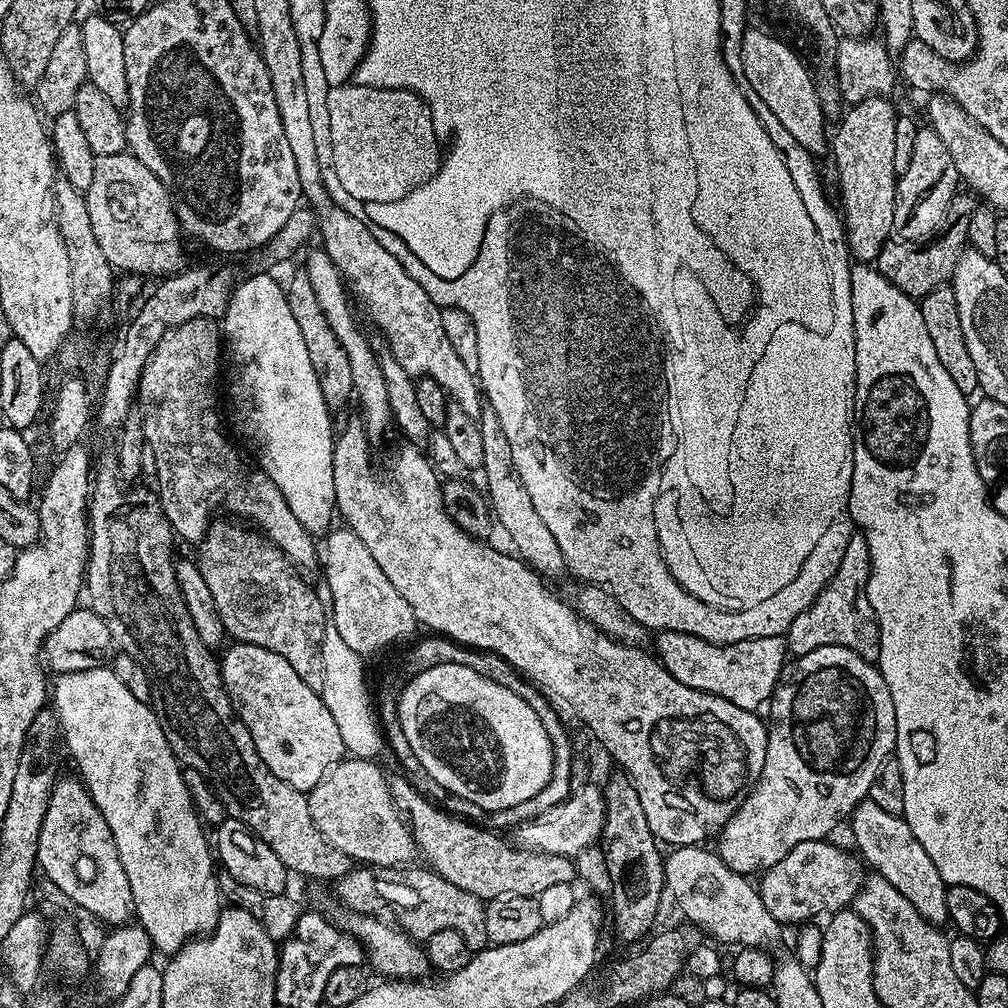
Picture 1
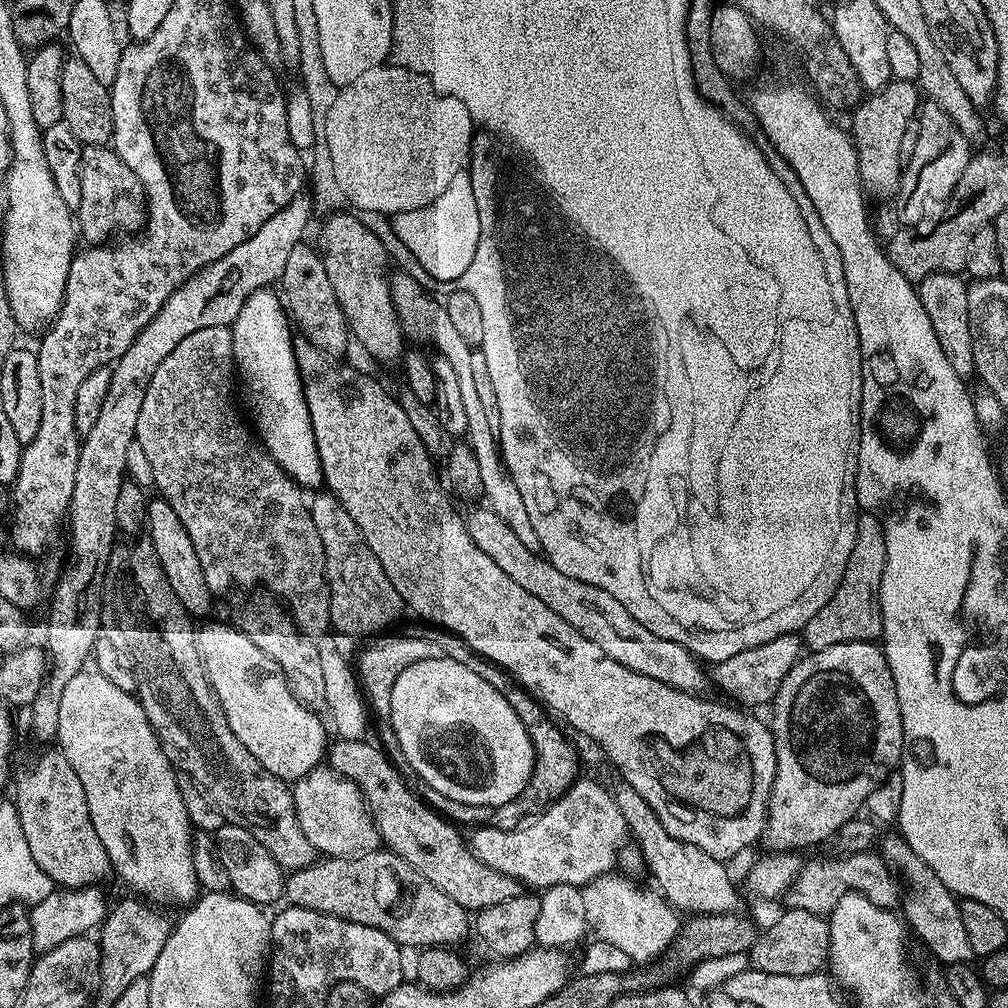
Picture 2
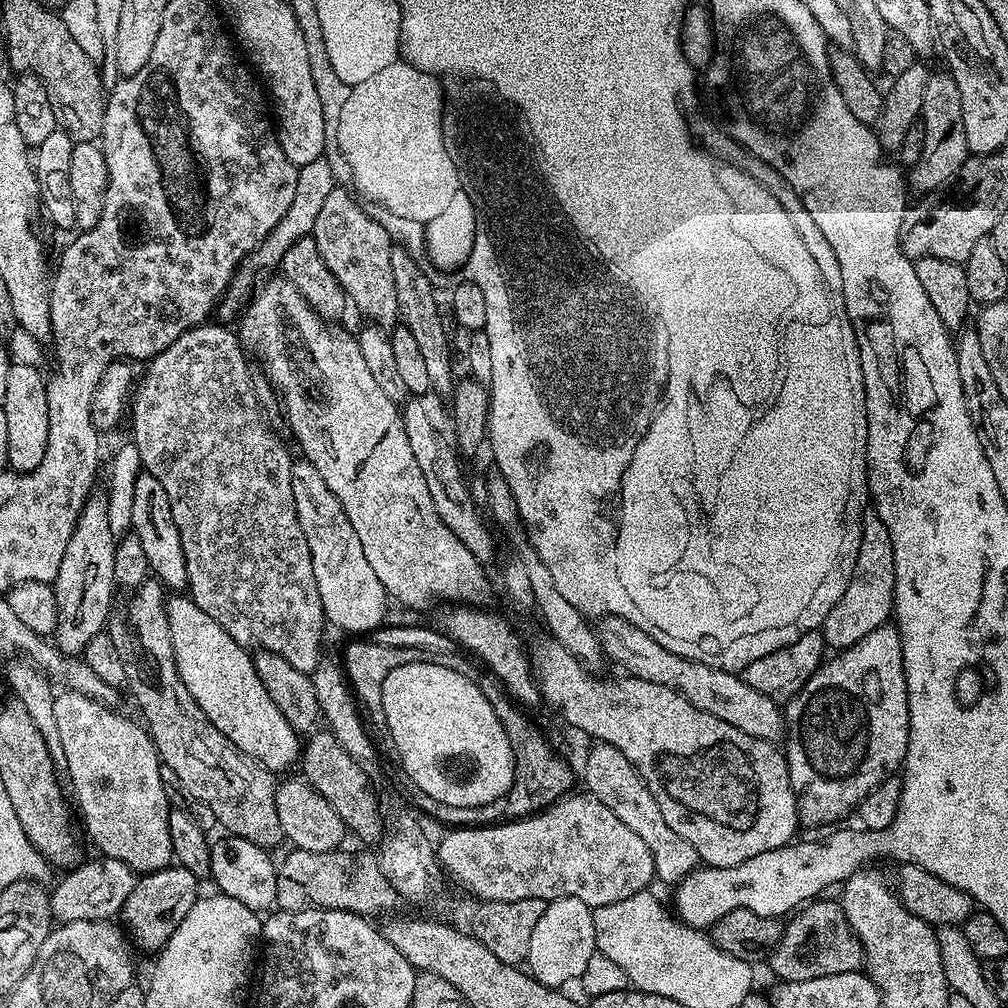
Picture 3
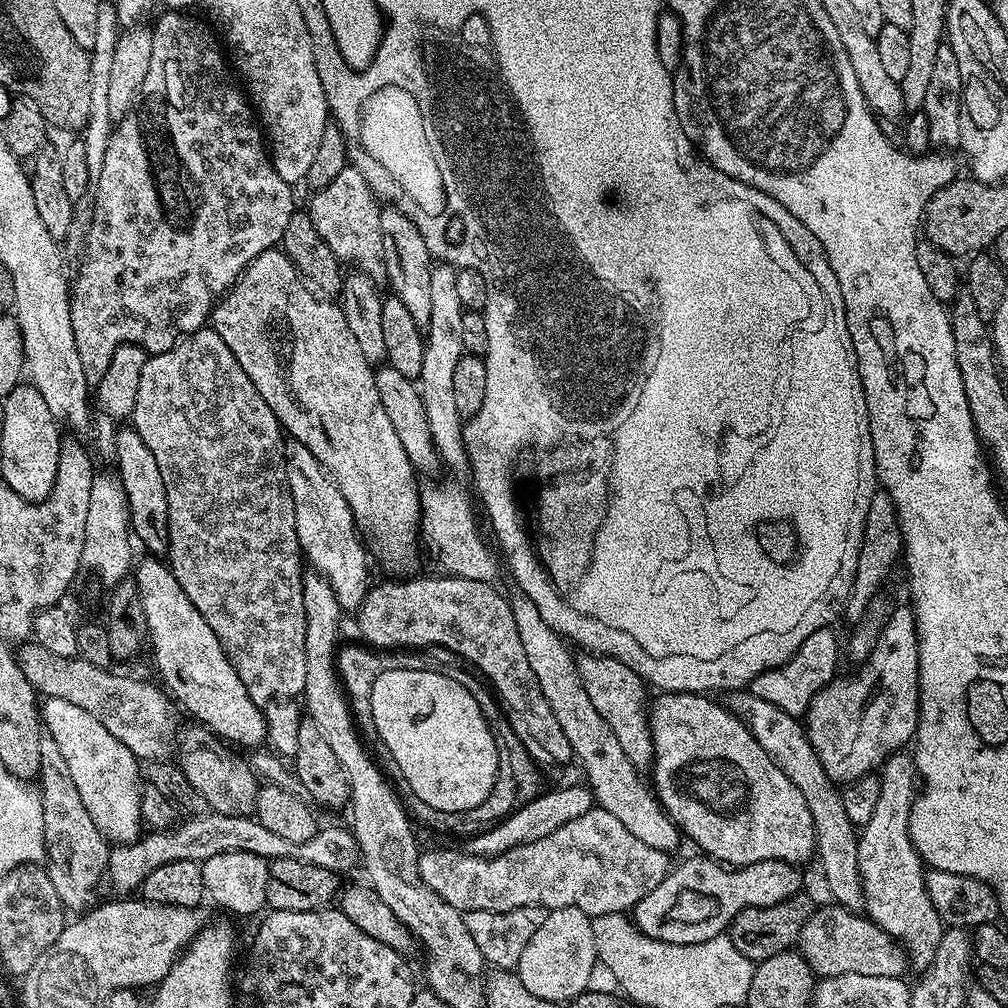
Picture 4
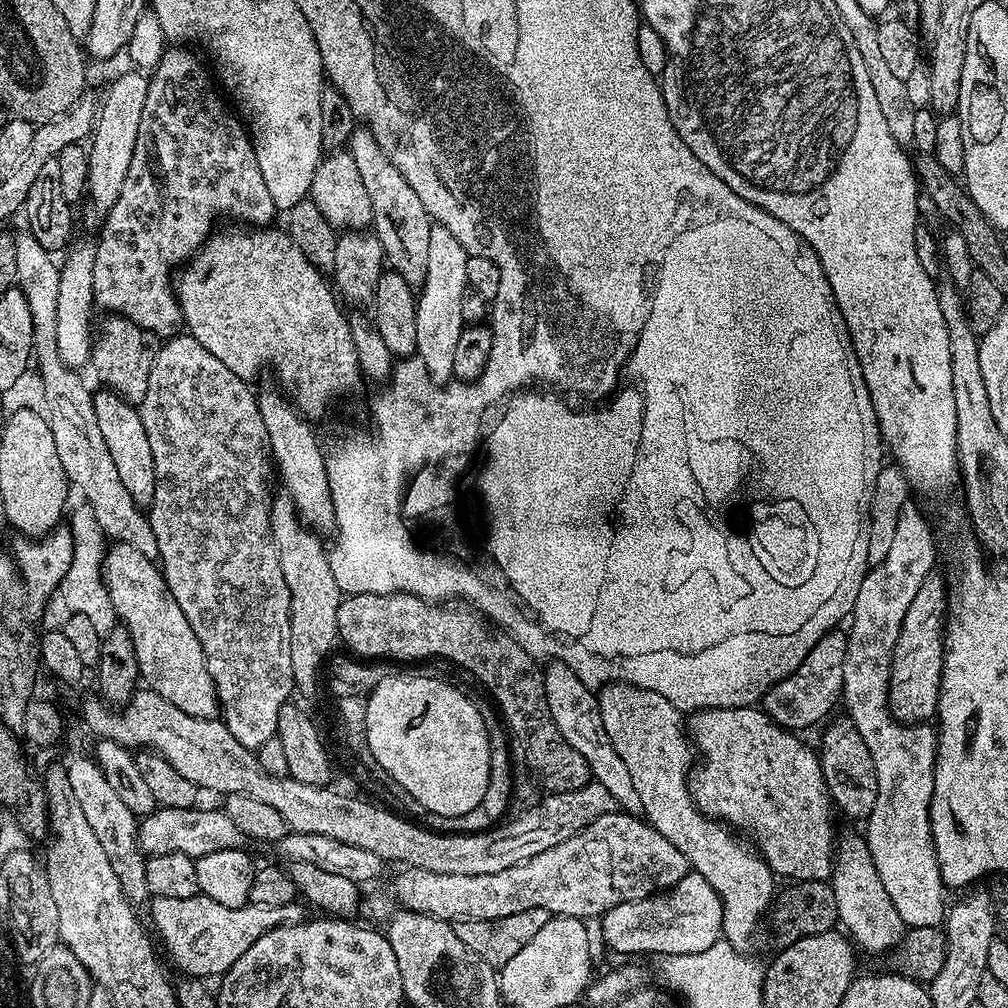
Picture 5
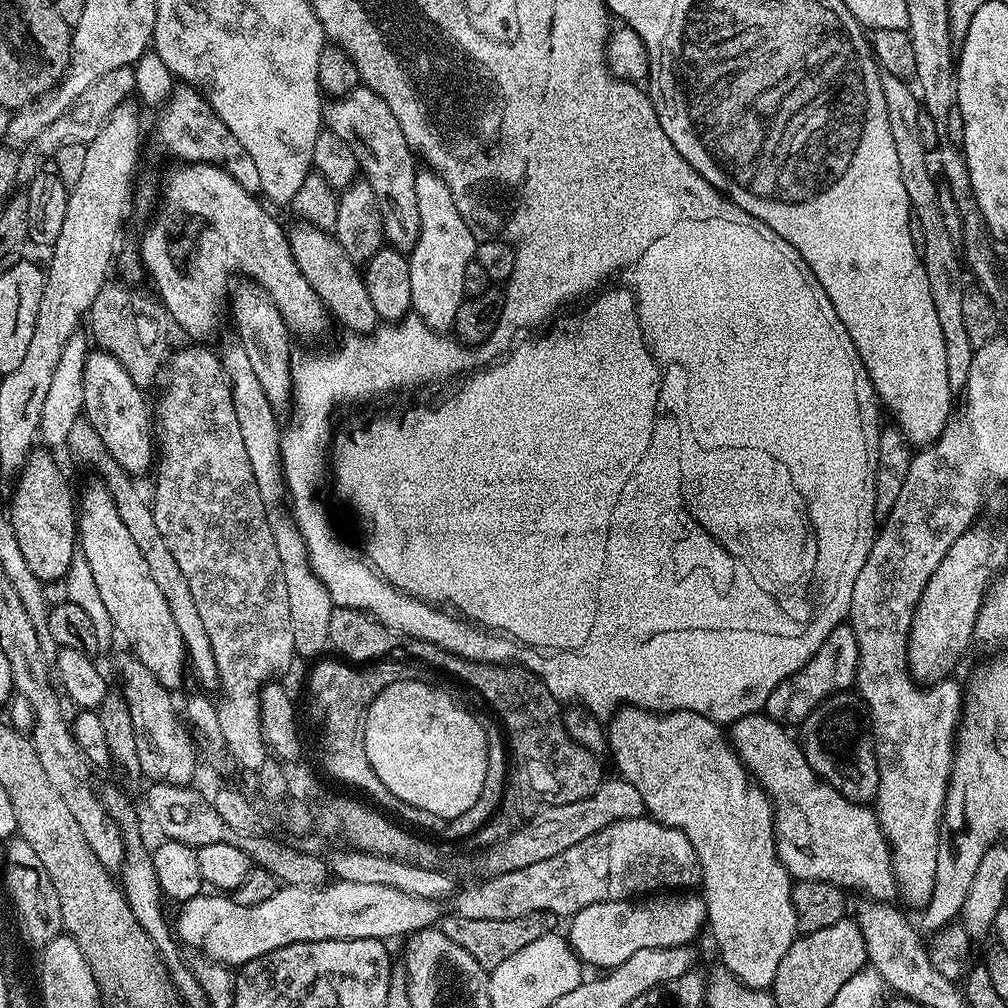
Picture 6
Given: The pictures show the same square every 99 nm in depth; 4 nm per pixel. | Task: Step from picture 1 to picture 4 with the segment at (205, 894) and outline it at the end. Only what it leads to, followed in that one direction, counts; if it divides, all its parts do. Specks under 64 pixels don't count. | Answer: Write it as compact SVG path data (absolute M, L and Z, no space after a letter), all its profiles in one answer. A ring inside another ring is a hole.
M45 697L41 703L41 719L47 736L58 742L58 751L70 770L70 778L74 778L82 803L90 810L90 818L94 818L94 826L98 826L104 839L113 845L132 844L140 839L141 761L126 750L94 714L65 699Z

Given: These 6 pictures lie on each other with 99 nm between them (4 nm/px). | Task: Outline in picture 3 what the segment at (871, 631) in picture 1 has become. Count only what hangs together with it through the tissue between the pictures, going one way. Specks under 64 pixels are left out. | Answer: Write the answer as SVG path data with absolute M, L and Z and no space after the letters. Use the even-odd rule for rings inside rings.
M868 506L864 509L859 545L850 584L834 610L826 616L822 627L824 643L832 650L843 650L854 646L854 642L862 642L862 638L866 638L870 630L878 630L878 626L889 623L894 612L894 550L890 542L890 530L886 530L886 526L876 515L875 507Z

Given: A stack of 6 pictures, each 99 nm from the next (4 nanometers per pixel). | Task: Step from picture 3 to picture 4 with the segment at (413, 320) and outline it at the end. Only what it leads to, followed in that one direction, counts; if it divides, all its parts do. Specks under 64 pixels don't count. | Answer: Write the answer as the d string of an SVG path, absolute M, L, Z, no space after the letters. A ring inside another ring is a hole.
M393 206L381 207L380 221L386 284L392 287L389 288L391 295L402 301L406 310L414 318L414 322L422 330L427 329L431 313L430 274L434 261L425 229L419 223L412 221L407 213Z

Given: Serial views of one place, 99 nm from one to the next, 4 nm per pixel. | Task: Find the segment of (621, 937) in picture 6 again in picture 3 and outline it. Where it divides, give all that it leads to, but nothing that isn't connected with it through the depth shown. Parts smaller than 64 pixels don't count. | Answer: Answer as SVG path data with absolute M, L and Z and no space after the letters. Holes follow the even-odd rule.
M855 827L839 828L832 830L837 832L830 833L825 840L784 844L778 850L754 854L754 858L733 868L693 868L691 874L675 885L675 915L680 922L692 928L708 930L717 920L730 914L730 910L739 908L777 918L795 913L801 906L827 893L824 891L831 884L843 885L845 880L849 880L853 874L865 867L864 860L873 858L874 850L869 845L872 840L871 833L857 830ZM840 840L844 840L844 844L840 844ZM840 856L844 856L844 860L840 860Z

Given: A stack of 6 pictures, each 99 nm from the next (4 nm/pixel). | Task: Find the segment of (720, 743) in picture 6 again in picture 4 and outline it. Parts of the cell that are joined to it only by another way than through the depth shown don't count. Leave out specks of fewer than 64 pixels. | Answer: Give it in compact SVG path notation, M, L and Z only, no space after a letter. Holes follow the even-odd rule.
M580 654L575 659L582 686L586 686L590 703L594 705L594 710L598 710L598 714L602 714L602 718L606 718L606 726L614 730L626 758L630 758L630 762L638 770L651 769L652 731L648 721L650 695L648 696L646 681L633 668L614 657Z

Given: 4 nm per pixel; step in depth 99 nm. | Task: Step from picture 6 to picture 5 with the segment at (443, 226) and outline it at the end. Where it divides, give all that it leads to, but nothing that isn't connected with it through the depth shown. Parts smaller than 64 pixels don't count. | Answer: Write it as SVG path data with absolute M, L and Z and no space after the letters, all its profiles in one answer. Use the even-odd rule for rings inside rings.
M433 226L430 230L430 262L426 262L426 278L419 285L416 297L418 342L415 353L423 361L436 386L447 385L453 379L454 349L466 326L466 321L462 318L462 294L469 287L466 278L468 257L462 242L458 242L458 238L450 234L450 230Z

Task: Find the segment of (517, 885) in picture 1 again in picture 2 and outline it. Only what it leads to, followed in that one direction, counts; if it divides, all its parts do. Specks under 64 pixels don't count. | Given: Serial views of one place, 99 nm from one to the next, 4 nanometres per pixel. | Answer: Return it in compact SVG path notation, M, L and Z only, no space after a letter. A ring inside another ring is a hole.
M337 739L337 744L327 749L326 764L338 776L343 776L345 780L352 781L353 785L362 793L362 799L367 807L368 815L371 816L373 824L376 826L379 839L387 851L393 852L398 858L402 858L422 878L426 878L442 894L447 894L458 902L469 913L475 914L481 908L489 908L506 898L517 895L518 888L515 883L501 878L497 873L489 872L483 864L479 863L472 855L469 845L455 832L453 825L444 816L437 814L424 803L414 791L408 788L400 772L392 764L391 760L375 743L367 744L367 739L344 740Z

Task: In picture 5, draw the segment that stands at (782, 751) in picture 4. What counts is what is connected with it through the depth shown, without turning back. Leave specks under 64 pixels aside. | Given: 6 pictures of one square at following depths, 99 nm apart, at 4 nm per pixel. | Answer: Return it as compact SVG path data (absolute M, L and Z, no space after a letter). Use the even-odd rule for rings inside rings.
M863 839L839 841L834 852L834 863L830 883L834 890L834 902L838 906L837 921L844 924L843 931L854 941L857 949L865 948L868 952L888 952L897 947L906 935L906 925L894 910L894 904L890 902L890 896L886 894L886 886L882 886L882 878L878 878L878 870L874 866L872 857L868 854L868 845Z

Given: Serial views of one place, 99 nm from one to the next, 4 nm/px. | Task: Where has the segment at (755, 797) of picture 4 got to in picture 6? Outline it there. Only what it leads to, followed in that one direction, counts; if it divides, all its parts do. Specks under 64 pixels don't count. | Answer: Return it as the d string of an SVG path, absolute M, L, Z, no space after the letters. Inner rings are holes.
M767 714L747 716L737 720L730 728L730 739L744 767L748 769L753 781L763 788L772 800L772 811L776 814L776 856L786 866L793 881L821 880L838 884L845 890L857 888L869 900L892 902L897 899L896 874L892 869L892 849L875 811L868 804L856 804L847 800L838 790L831 788L806 760L803 747L787 727L772 720Z

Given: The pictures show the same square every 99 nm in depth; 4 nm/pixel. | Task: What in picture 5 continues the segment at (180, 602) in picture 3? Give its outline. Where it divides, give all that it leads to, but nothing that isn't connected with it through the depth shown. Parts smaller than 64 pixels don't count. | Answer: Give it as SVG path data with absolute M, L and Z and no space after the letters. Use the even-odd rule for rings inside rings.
M113 543L104 557L104 580L108 583L108 593L114 602L117 617L132 635L143 679L152 683L149 684L151 691L166 698L166 702L174 702L174 706L186 710L191 716L213 719L222 708L216 682L208 669L198 634L190 626L186 614L182 612L182 606L178 606L157 561L146 558L146 554L134 550L134 546Z

